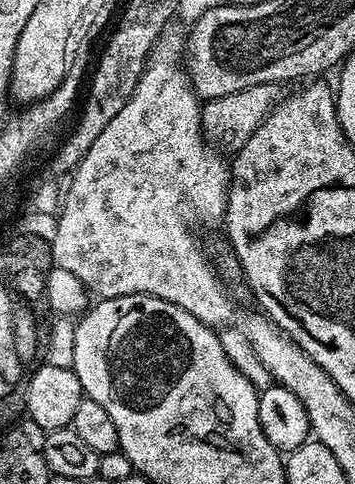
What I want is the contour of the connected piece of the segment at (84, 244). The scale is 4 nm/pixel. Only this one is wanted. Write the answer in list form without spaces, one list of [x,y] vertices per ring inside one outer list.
[[[165,28],[153,45],[152,54],[148,56],[148,63],[144,66],[144,74],[138,79],[136,90],[132,92],[132,97],[126,103],[126,107],[122,107],[122,111],[118,111],[118,115],[114,115],[114,119],[110,119],[110,123],[106,123],[106,131],[102,131],[102,135],[98,135],[98,139],[90,147],[90,151],[81,159],[80,164],[71,174],[70,180],[72,182],[69,183],[68,194],[64,197],[64,210],[59,211],[57,216],[57,234],[51,241],[52,260],[55,268],[70,271],[70,275],[78,275],[78,279],[82,279],[82,283],[88,288],[89,294],[95,295],[97,298],[138,295],[139,293],[150,295],[162,299],[166,303],[174,303],[178,307],[182,307],[182,311],[194,315],[194,319],[198,319],[203,325],[224,327],[236,321],[236,305],[228,298],[227,291],[229,292],[229,290],[226,288],[225,282],[218,276],[213,262],[212,265],[208,262],[208,257],[204,254],[199,239],[192,234],[191,225],[196,225],[199,221],[204,225],[212,225],[215,221],[216,224],[223,222],[224,212],[228,206],[228,186],[232,183],[232,170],[225,154],[209,145],[201,132],[202,101],[192,90],[192,81],[188,78],[188,70],[182,64],[182,54],[186,49],[186,37],[183,32],[180,34],[178,30],[172,28]]]

